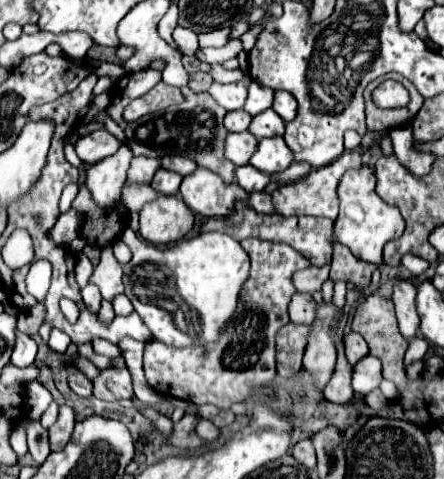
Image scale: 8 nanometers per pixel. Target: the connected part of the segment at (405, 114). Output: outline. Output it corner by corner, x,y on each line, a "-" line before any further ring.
392,73
386,75
386,79
398,80
400,84
404,84
404,88
410,92
410,104
406,108
396,108
396,110
382,110
378,106
374,106
372,102
372,90
382,82
382,80
372,80
366,90
364,90
364,100
366,100
366,122
368,122
368,130
374,132
386,132
392,130
396,126
404,126
408,122
414,120
414,116
418,114
420,106
422,106
422,96
418,94
418,90
412,86
412,82
408,82
404,76

